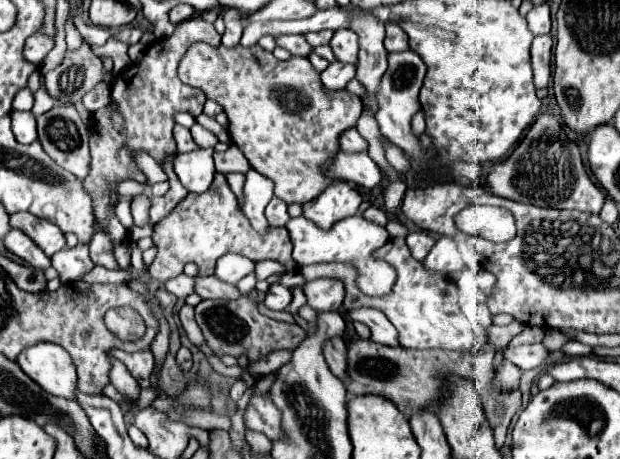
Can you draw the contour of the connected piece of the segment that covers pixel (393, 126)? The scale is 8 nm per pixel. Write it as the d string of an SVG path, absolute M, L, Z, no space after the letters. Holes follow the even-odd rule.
M410 49L399 53L389 53L387 60L388 68L380 79L380 87L378 87L378 93L376 93L376 99L378 99L376 119L378 119L378 125L380 125L380 133L386 139L390 139L394 145L398 145L412 159L426 159L426 151L420 147L418 137L410 129L412 117L420 111L418 93L420 93L420 87L422 87L426 65L420 56ZM401 65L413 65L413 67L401 67Z

